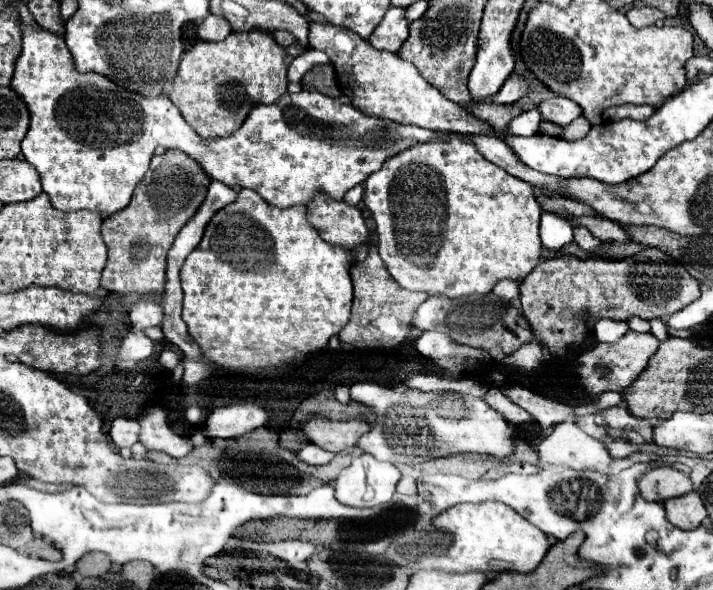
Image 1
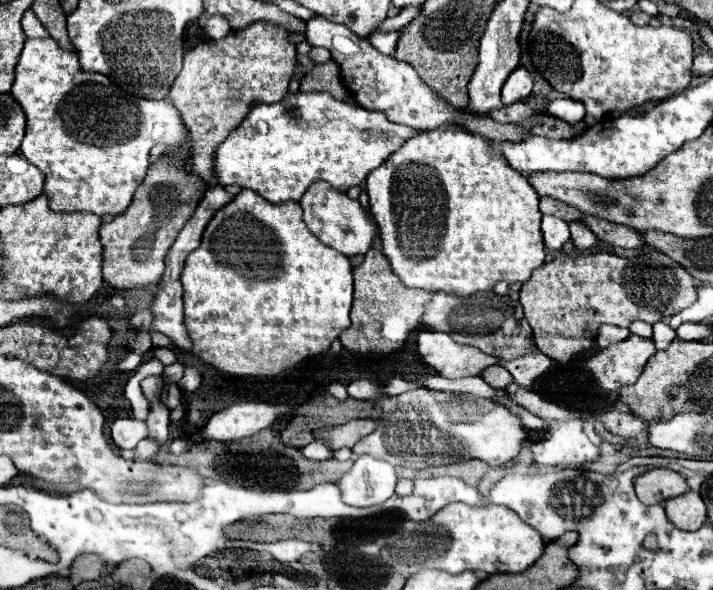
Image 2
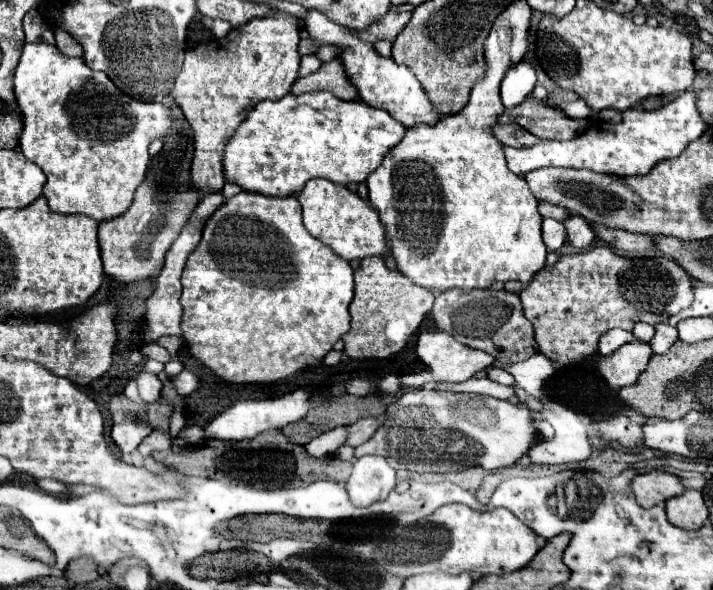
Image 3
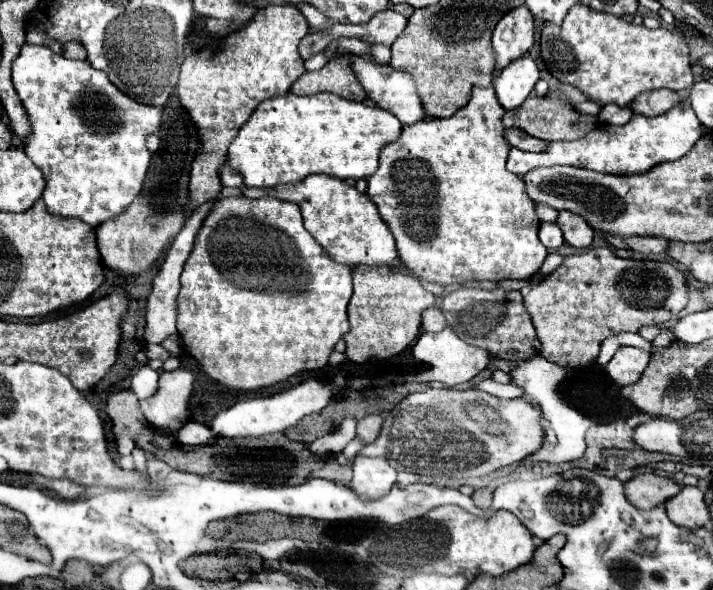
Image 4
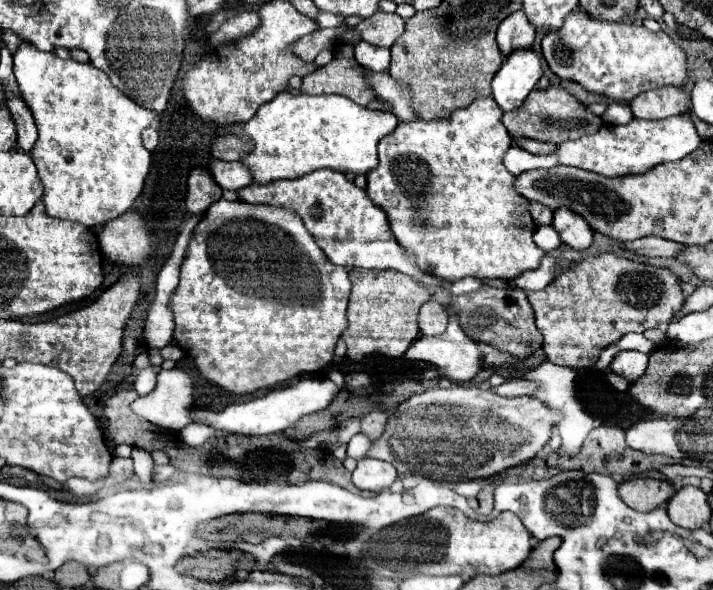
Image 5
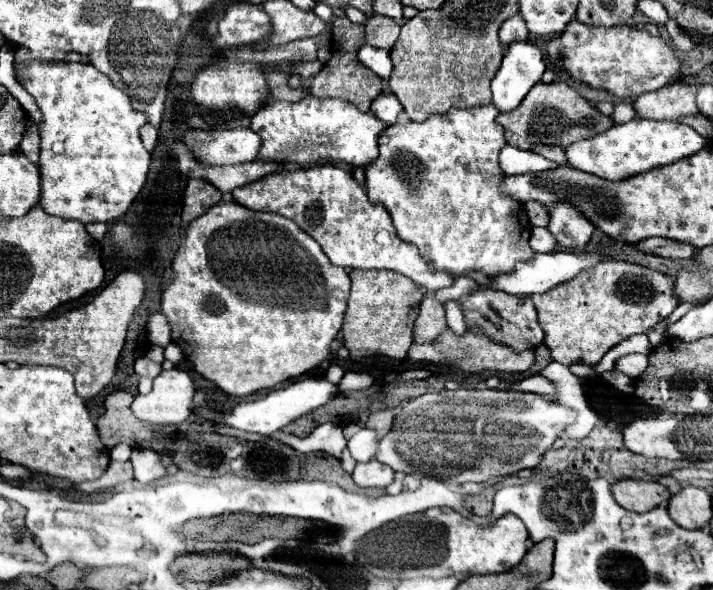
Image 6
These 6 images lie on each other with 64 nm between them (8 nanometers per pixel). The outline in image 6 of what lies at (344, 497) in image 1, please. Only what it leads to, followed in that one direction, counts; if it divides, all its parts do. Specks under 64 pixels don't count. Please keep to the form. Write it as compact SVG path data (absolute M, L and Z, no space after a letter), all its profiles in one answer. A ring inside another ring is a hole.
M370 460L364 464L356 464L352 478L362 488L386 488L394 482L394 470L388 464Z

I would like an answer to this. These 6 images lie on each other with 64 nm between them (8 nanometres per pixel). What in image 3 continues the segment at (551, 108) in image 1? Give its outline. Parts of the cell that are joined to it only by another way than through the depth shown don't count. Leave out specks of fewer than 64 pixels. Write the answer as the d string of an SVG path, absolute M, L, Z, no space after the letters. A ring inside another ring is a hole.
M574 100L574 102L562 102L558 104L560 110L564 110L564 114L572 120L580 120L580 118L588 118L590 116L590 108L584 100Z

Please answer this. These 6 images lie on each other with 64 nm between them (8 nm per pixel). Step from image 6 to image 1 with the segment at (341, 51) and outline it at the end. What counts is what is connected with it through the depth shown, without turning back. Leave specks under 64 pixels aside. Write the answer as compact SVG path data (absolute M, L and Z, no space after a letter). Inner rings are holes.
M324 64L324 66L314 66L304 78L302 78L302 88L304 90L320 90L322 94L340 96L340 90L336 86L336 78L334 78L334 68L332 64Z

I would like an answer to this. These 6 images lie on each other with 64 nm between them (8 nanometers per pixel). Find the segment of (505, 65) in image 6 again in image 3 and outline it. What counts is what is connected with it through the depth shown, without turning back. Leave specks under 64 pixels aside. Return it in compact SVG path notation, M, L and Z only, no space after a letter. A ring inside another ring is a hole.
M518 62L516 66L512 66L500 86L500 96L502 96L502 104L506 108L512 108L516 104L520 104L536 86L536 72L528 62Z

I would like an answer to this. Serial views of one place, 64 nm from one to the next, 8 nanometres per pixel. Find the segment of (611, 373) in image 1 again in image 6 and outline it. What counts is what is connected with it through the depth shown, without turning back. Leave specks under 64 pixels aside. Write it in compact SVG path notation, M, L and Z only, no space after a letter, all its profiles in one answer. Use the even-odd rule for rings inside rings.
M626 354L626 356L616 360L616 370L624 372L630 378L638 378L638 376L644 374L646 364L648 364L648 356L644 356L644 354Z

